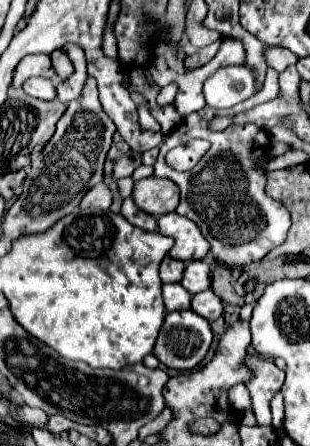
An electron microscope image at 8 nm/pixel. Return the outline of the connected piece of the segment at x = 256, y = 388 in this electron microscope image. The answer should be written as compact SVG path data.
M253 353L245 357L245 367L251 371L251 379L245 383L245 387L251 393L251 409L257 417L257 423L271 425L269 401L281 389L285 373L271 359L261 359Z

